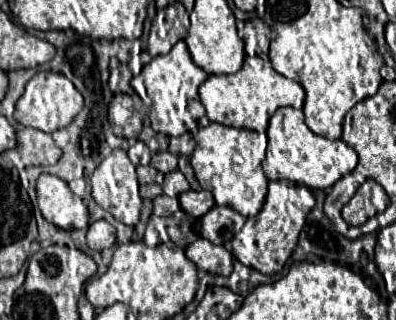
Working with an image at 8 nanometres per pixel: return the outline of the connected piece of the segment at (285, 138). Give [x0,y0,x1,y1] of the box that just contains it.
[262,107,357,189]

